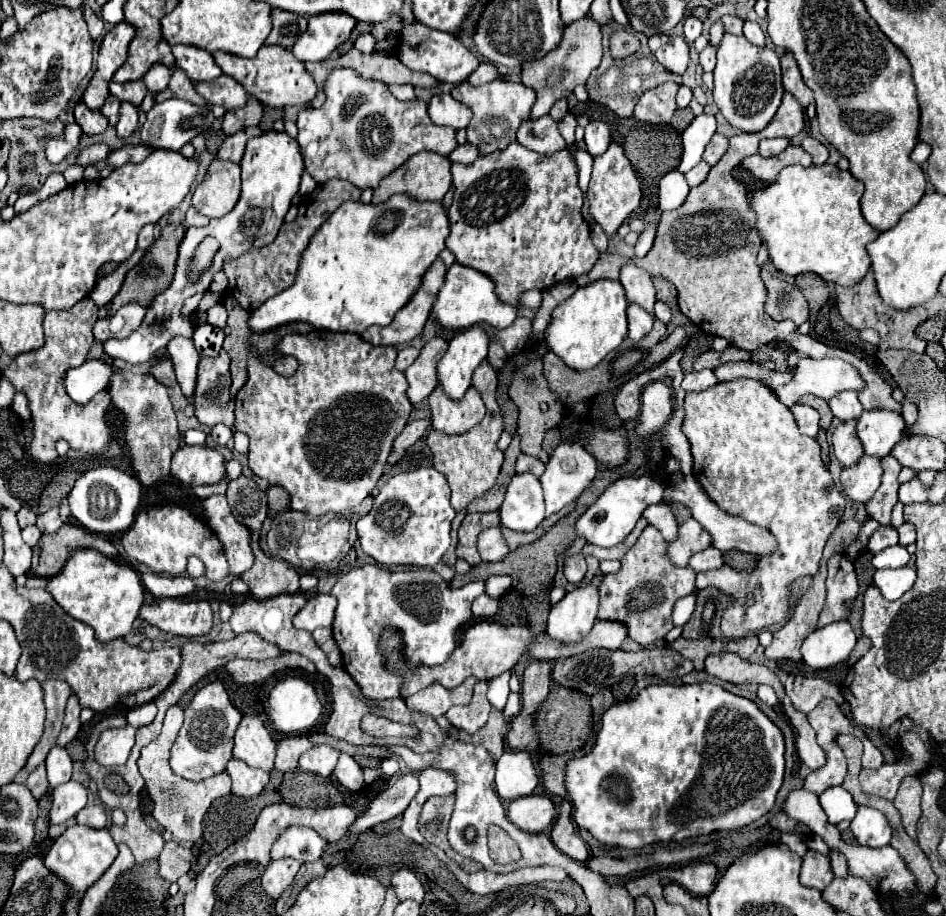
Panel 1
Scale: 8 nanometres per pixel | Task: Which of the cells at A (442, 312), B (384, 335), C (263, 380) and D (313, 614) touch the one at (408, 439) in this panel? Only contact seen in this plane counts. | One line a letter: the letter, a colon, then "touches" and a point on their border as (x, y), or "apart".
A: apart
B: apart
C: touches (393, 444)
D: apart

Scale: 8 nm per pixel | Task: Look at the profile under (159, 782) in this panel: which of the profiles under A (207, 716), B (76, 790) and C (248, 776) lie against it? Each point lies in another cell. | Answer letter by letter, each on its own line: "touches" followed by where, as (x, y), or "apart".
A: touches (171, 751)
B: apart
C: touches (229, 781)

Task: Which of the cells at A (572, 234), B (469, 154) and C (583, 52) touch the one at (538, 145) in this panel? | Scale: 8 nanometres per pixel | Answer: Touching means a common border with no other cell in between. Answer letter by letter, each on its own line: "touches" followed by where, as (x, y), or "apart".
A: touches (539, 152)
B: apart
C: touches (538, 117)

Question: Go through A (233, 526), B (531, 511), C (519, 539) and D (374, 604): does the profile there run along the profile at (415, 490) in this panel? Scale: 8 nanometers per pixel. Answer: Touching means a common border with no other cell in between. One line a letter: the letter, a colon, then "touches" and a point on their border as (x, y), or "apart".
A: apart
B: apart
C: apart
D: touches (422, 567)

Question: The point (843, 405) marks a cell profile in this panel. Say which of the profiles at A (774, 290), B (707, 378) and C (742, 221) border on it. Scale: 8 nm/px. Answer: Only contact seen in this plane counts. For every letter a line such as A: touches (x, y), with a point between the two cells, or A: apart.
A: apart
B: apart
C: touches (859, 402)

